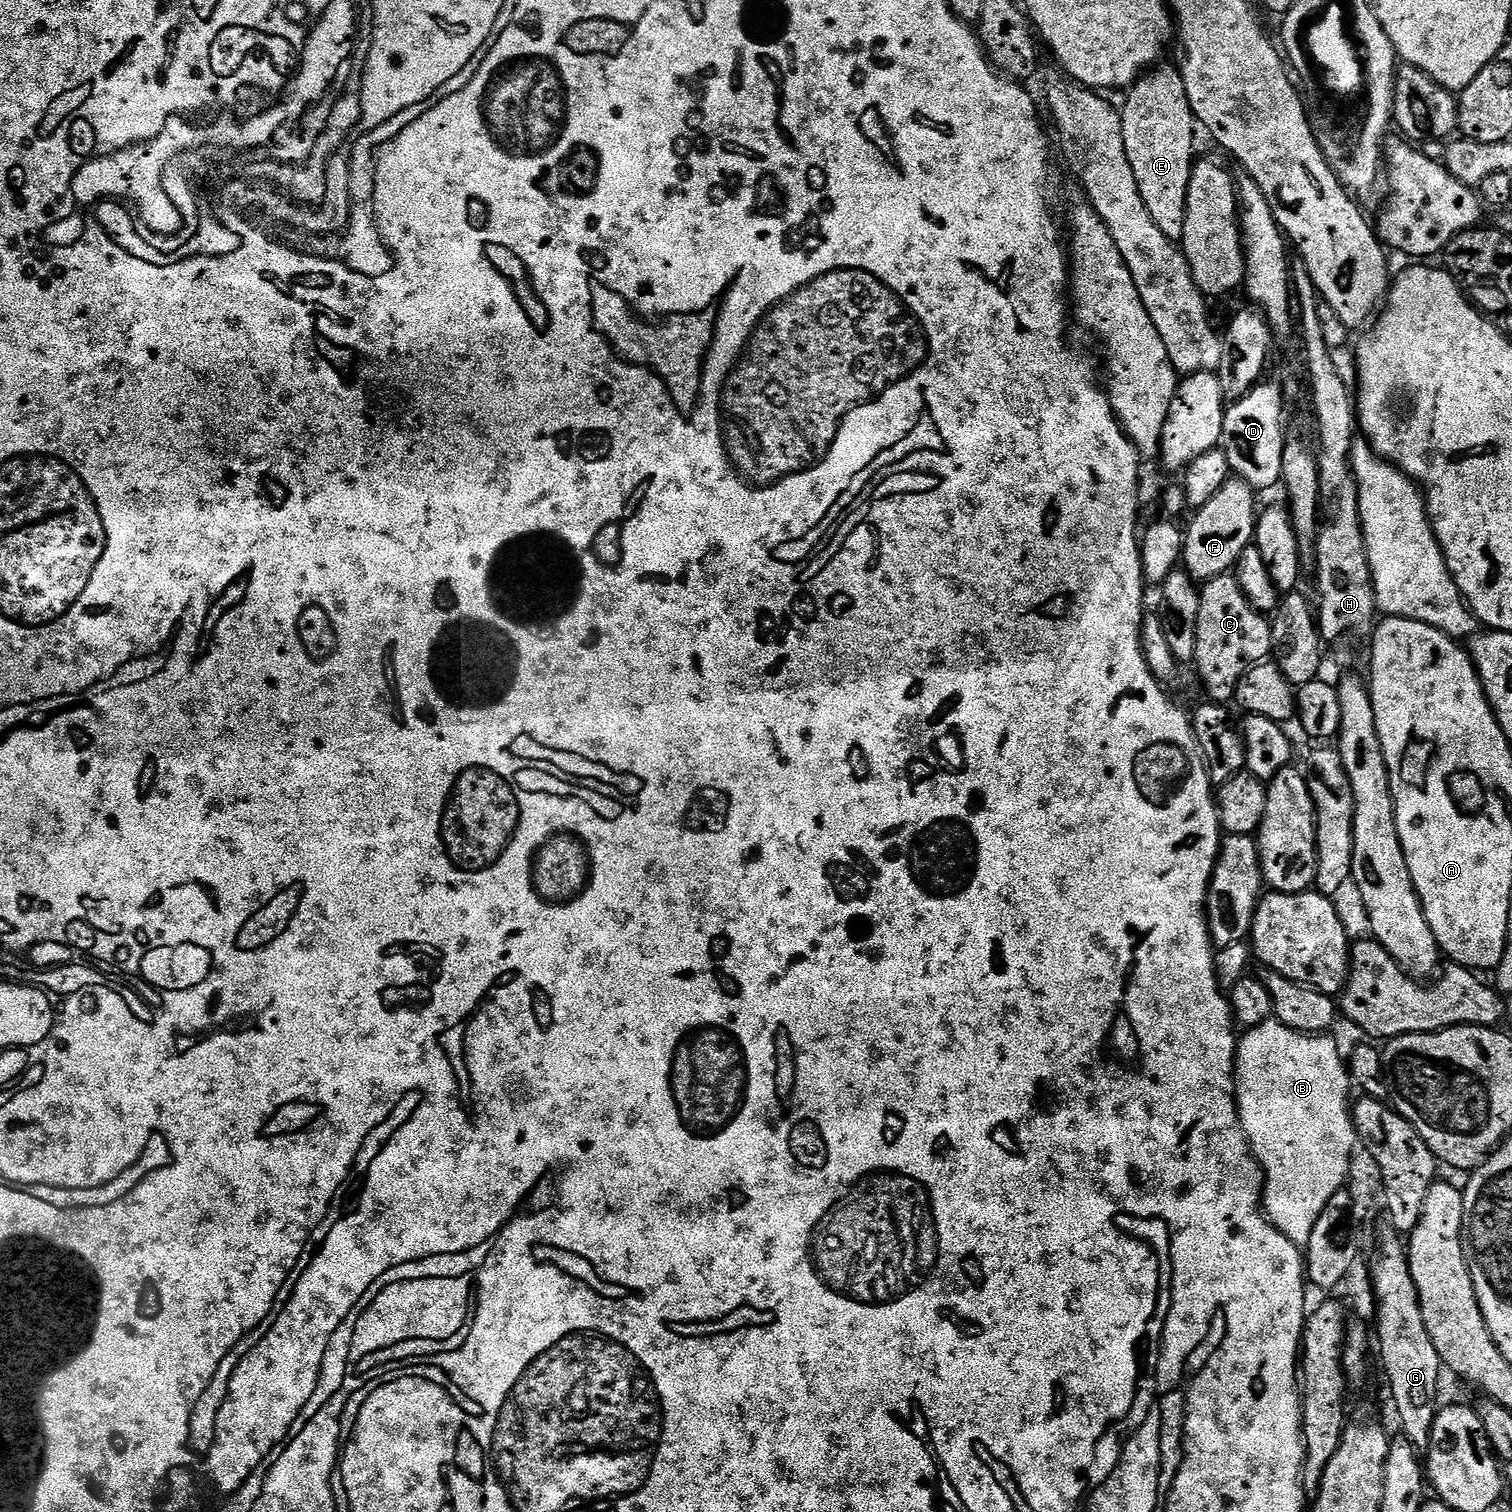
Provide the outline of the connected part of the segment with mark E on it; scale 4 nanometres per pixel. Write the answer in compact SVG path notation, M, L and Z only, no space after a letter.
M1161 62L1145 72L1127 89L1125 96L1128 97L1119 109L1122 118L1122 138L1126 138L1126 158L1130 158L1138 190L1142 194L1142 202L1146 202L1150 218L1154 218L1158 230L1162 230L1166 238L1177 242L1183 241L1186 230L1186 194L1194 163L1192 147L1196 144L1196 132L1198 133L1198 121L1192 112L1190 98L1186 98L1186 82L1182 82L1182 74L1175 63Z

